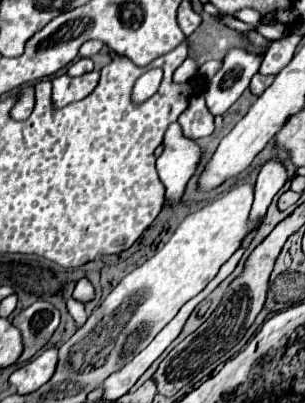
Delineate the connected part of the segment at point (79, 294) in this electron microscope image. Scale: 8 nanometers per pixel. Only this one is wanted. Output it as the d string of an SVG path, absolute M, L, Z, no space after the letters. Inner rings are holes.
M84 277L84 279L80 279L78 283L76 283L76 289L74 289L74 295L72 295L74 299L80 299L80 301L88 301L88 299L92 299L94 297L94 287L92 287L92 283Z

